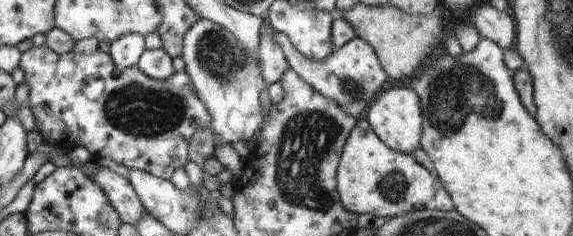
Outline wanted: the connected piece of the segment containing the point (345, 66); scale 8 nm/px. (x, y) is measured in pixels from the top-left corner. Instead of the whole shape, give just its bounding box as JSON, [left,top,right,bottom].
[272,27,389,117]

